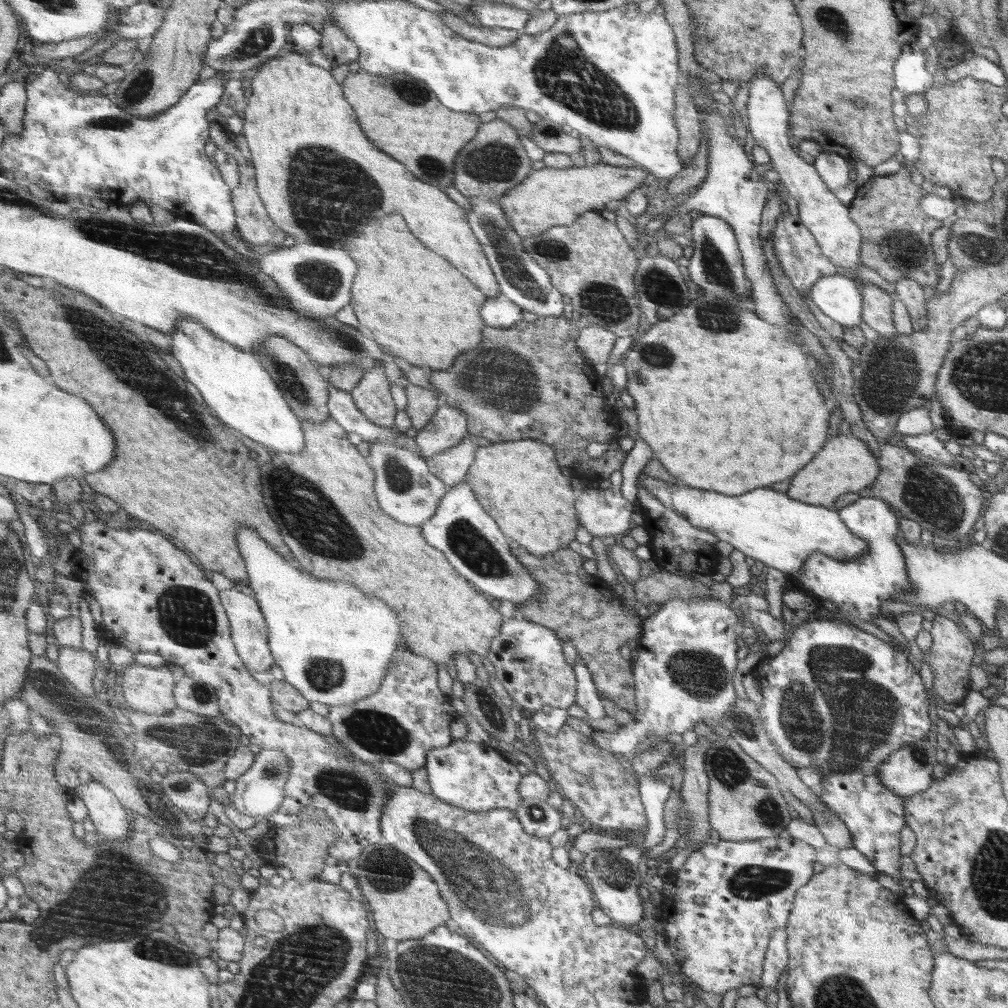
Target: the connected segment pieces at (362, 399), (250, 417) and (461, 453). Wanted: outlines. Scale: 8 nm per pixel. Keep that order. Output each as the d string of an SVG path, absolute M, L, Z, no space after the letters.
M376 363L369 368L349 392L357 410L378 427L394 427L396 406L390 396L385 368Z
M190 317L180 321L177 324L177 328L179 329L171 335L173 339L172 353L180 362L186 376L190 378L190 382L194 382L202 390L202 394L208 400L208 404L216 410L216 414L226 424L234 426L244 436L256 440L258 444L262 444L264 448L268 448L271 451L276 450L276 452L283 453L299 453L303 451L306 441L304 441L302 422L294 415L284 396L282 396L278 385L272 380L267 369L260 364L254 353L225 341L211 328L208 328L208 325Z
M466 434L457 446L441 452L436 457L425 457L425 460L430 472L440 478L450 490L455 484L465 480L478 448L480 447L476 436Z

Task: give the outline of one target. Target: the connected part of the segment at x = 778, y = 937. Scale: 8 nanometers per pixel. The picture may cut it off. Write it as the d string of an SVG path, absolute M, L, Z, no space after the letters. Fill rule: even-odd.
M780 928L771 936L770 946L767 948L766 959L763 963L763 982L759 987L769 987L770 990L778 984L778 978L782 976L786 964L788 964L788 952L786 946L788 934L785 928Z

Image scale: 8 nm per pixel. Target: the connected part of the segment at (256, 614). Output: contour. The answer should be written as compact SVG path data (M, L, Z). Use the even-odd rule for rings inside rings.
M236 588L221 590L221 599L231 617L234 638L240 656L247 664L249 672L256 677L268 678L270 668L275 662L267 643L268 629L258 601L253 596L244 594Z

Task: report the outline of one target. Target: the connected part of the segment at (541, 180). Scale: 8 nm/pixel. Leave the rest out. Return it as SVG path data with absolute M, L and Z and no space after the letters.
M604 162L563 169L545 166L505 192L498 204L520 237L535 237L552 227L574 223L583 212L604 210L612 201L623 202L632 191L642 186L648 174L640 165L619 167Z

